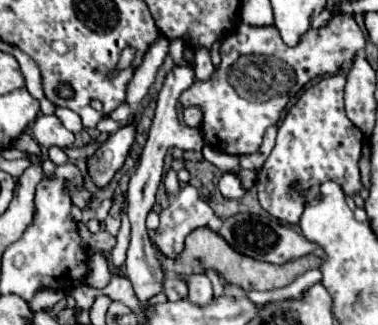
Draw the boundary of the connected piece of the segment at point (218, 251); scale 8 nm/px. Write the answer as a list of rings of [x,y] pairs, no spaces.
[[[201,227],[195,229],[193,233],[189,233],[189,237],[185,239],[185,249],[179,253],[179,257],[175,259],[163,259],[161,253],[157,253],[157,259],[161,261],[161,269],[165,273],[201,273],[203,269],[211,267],[215,269],[219,275],[223,275],[229,283],[243,287],[245,291],[269,291],[269,289],[277,289],[277,287],[285,287],[289,285],[297,275],[309,271],[309,269],[317,269],[321,267],[321,259],[317,259],[315,255],[305,255],[299,257],[297,261],[287,261],[285,265],[269,265],[265,261],[253,261],[253,257],[245,257],[241,253],[237,253],[217,231],[209,229],[209,227]]]

